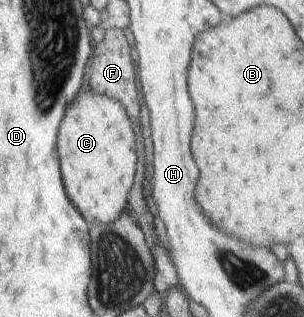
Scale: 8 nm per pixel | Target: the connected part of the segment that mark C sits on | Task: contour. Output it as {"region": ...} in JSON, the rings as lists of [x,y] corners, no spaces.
{"region":[[[87,87],[81,89],[77,100],[65,110],[57,134],[57,154],[63,184],[75,208],[87,222],[113,224],[121,214],[130,211],[127,202],[137,172],[137,153],[132,122],[123,105],[103,94],[93,94]]]}

